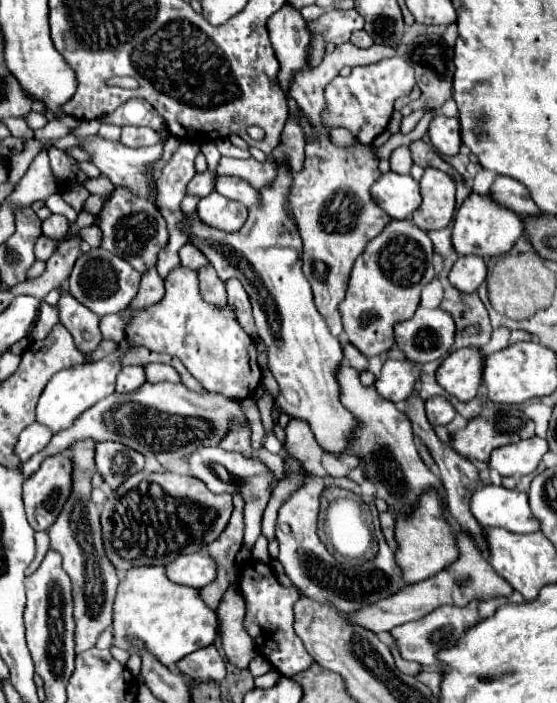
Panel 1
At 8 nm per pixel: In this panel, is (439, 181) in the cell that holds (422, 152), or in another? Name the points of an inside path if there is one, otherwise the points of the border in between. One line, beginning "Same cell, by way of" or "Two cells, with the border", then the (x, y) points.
Two cells, with the border (424, 169), (438, 168), (439, 170), (446, 172), (456, 182)

